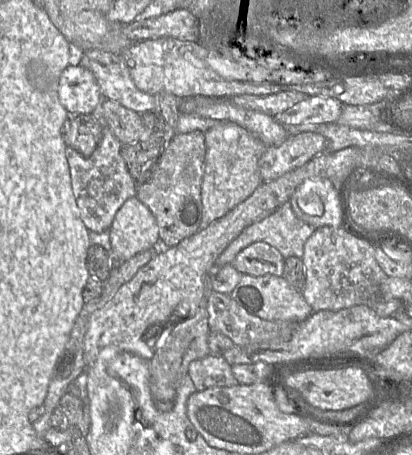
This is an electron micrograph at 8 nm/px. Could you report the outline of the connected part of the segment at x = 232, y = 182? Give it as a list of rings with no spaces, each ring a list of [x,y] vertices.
[[[221,122],[204,132],[206,158],[202,182],[202,228],[222,218],[246,200],[261,184],[259,159],[266,145],[244,128]]]

